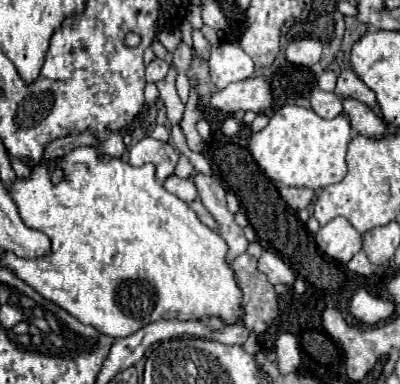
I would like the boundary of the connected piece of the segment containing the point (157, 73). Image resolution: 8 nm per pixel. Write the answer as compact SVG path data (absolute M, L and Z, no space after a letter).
M154 59L154 61L146 67L146 81L156 83L156 81L164 79L166 73L168 73L168 69L170 69L170 65L168 65L166 61L162 61L162 59Z

